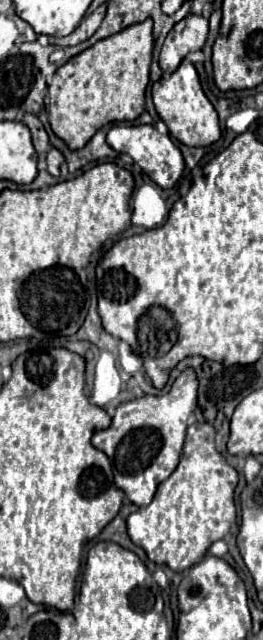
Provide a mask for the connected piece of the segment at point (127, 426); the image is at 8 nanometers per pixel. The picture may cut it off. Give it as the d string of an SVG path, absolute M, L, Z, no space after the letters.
M185 369L169 393L165 395L143 395L139 399L121 403L107 429L93 435L91 443L103 451L113 465L115 485L135 503L149 505L155 489L165 481L179 463L179 455L185 441L187 419L197 407L197 377L193 369Z

